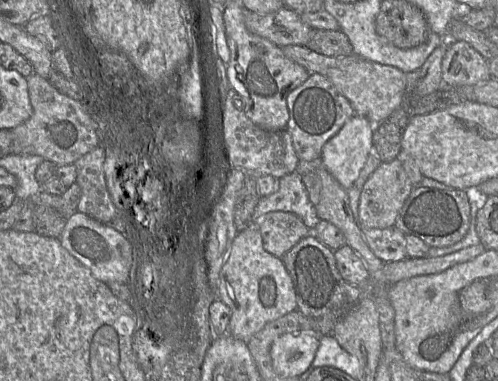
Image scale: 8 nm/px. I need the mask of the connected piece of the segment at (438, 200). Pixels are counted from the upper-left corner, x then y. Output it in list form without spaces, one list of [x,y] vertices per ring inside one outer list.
[[[415,186],[403,207],[395,225],[404,235],[420,238],[429,247],[448,247],[459,242],[470,226],[470,203],[465,190],[435,189]]]

